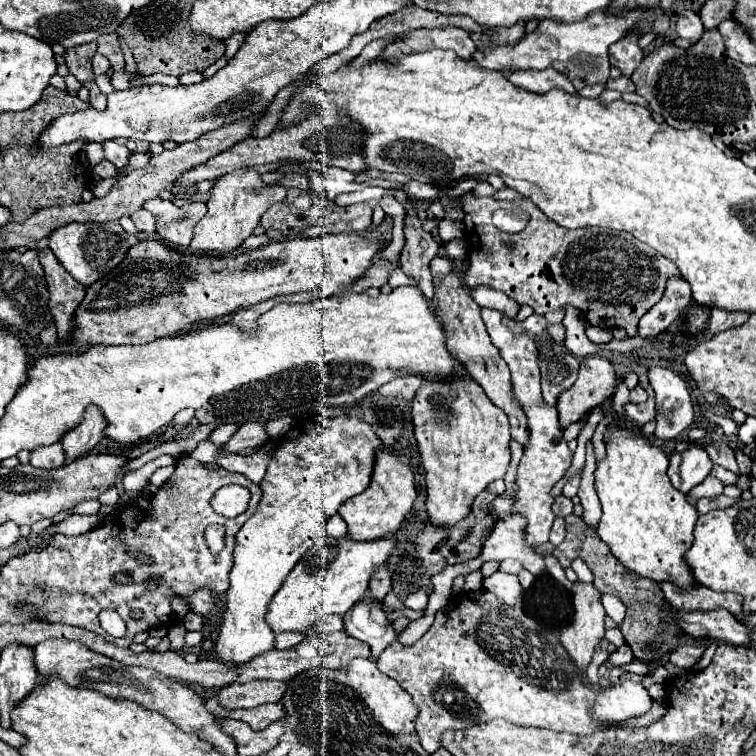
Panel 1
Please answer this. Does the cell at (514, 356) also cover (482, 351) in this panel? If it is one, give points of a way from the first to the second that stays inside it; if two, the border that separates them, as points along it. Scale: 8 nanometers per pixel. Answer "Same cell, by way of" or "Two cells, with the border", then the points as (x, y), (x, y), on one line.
Two cells, with the border (481, 312), (482, 321), (486, 326), (487, 334), (490, 335), (492, 345), (499, 351), (501, 358), (506, 361), (507, 366), (510, 368), (514, 396)

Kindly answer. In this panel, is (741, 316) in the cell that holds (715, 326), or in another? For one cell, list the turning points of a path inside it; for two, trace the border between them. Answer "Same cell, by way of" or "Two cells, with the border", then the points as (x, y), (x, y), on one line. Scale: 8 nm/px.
Same cell, by way of (723, 326), (729, 320)

